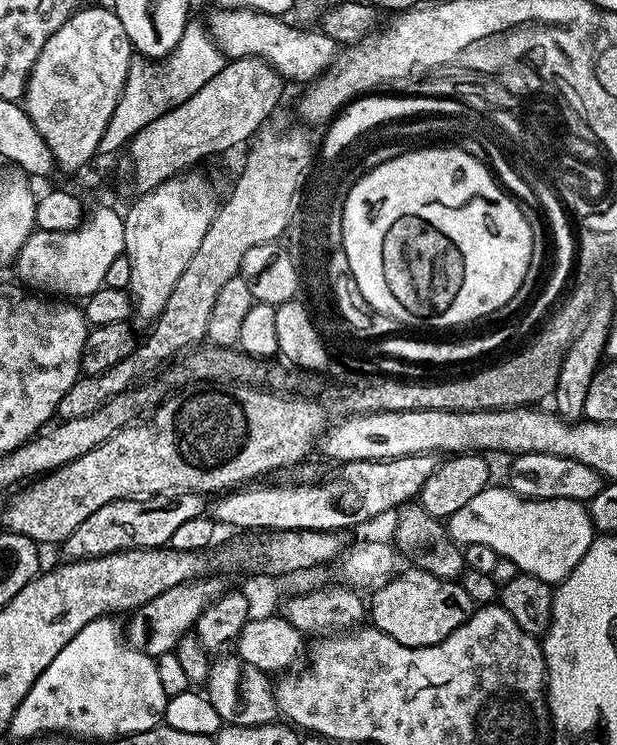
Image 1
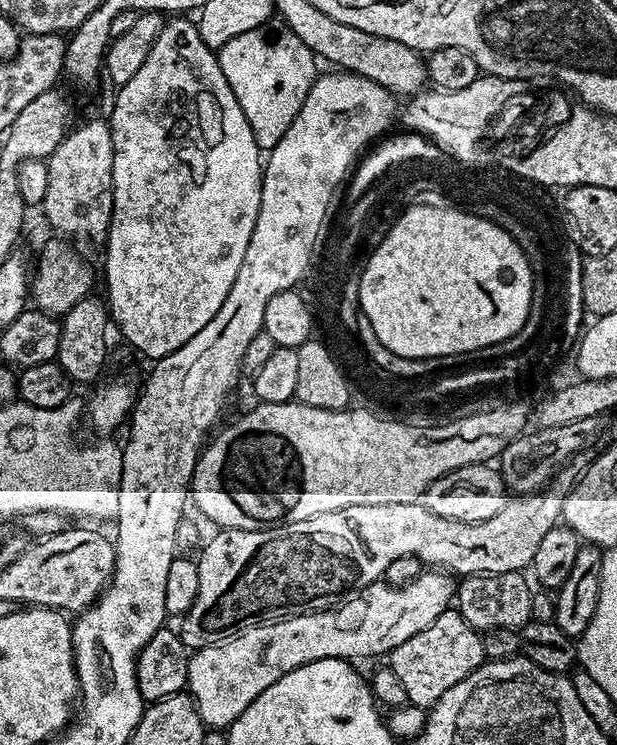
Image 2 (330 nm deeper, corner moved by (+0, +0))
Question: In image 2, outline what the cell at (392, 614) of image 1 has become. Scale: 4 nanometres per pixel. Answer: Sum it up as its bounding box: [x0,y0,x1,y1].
[390,610,485,710]

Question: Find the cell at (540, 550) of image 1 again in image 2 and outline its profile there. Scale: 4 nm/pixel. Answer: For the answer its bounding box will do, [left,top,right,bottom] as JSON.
[187,570,457,729]

